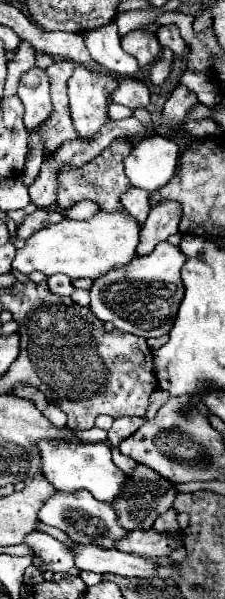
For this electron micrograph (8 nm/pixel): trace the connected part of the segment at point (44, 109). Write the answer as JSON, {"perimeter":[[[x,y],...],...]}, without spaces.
{"perimeter":[[[30,68],[20,80],[18,98],[24,104],[24,126],[28,132],[38,130],[52,112],[48,88],[46,72],[40,68]]]}

